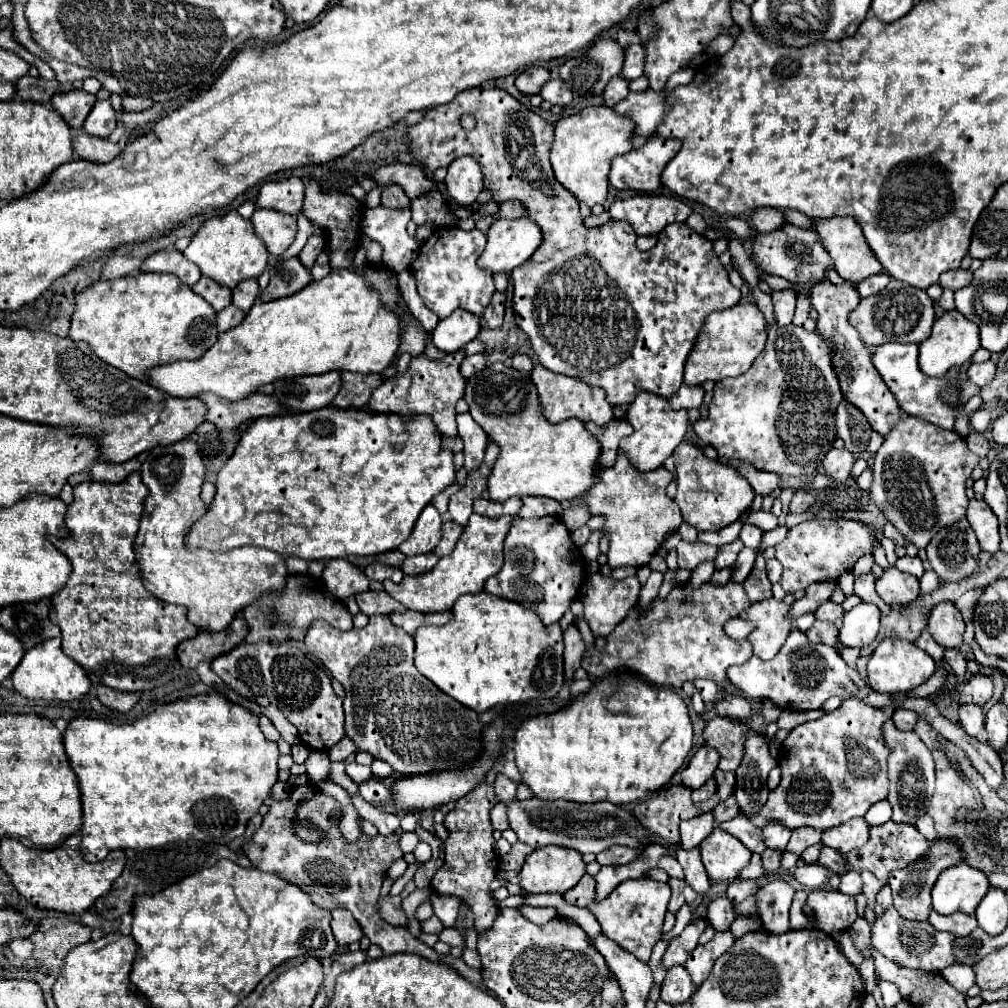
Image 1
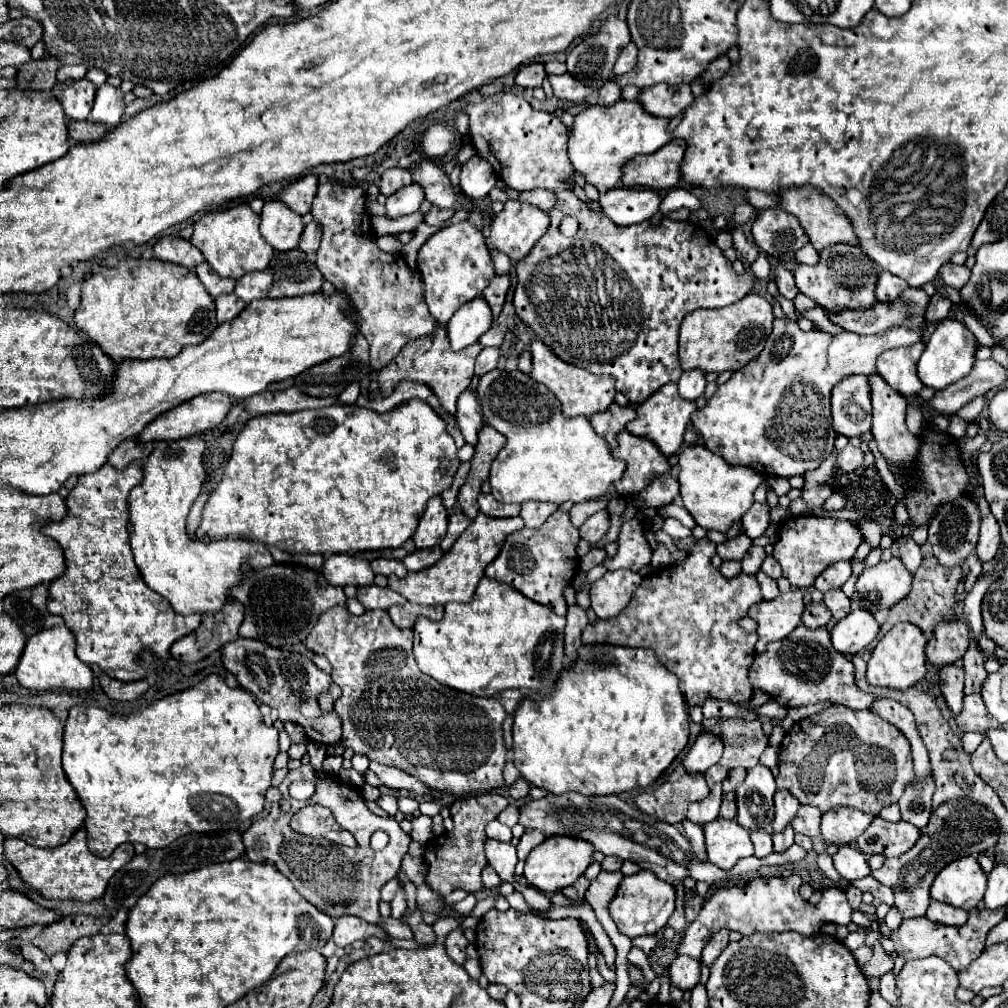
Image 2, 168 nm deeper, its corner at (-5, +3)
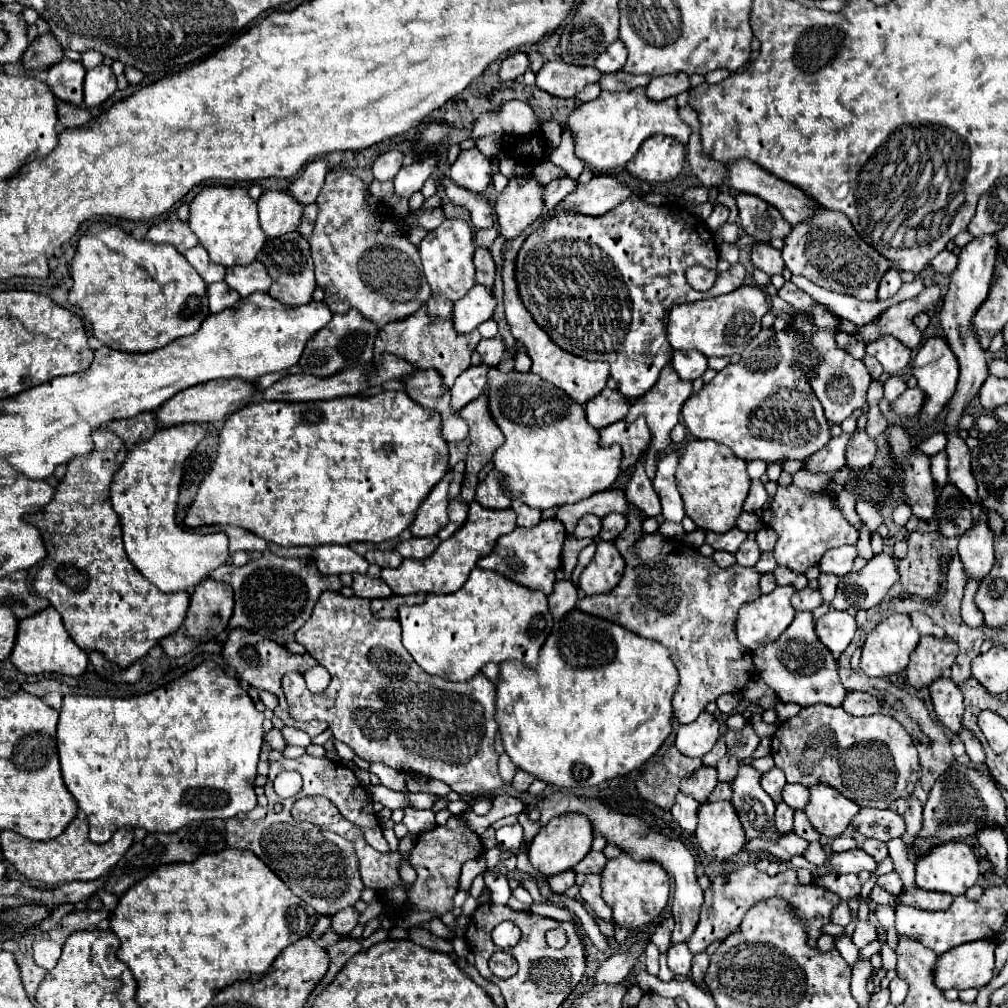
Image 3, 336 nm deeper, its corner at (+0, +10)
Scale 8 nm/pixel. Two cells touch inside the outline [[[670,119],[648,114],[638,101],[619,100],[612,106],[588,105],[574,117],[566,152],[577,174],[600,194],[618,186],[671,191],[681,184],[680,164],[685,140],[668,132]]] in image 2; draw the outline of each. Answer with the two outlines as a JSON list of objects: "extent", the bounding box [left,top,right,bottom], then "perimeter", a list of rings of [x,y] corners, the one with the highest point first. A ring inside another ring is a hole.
[{"extent":[566,99,672,194],"perimeter":[[[622,99],[612,106],[603,106],[598,103],[595,106],[588,105],[585,110],[574,117],[573,125],[568,132],[566,152],[577,174],[580,174],[587,182],[586,185],[594,186],[600,194],[603,194],[621,186],[622,166],[627,163],[627,160],[636,155],[653,154],[672,140],[672,135],[667,129],[669,121],[670,119],[657,118],[648,114],[638,101]]]},{"extent":[621,137,686,193],"perimeter":[[[672,137],[670,142],[665,143],[653,154],[636,155],[627,160],[622,166],[621,186],[636,187],[640,189],[652,189],[657,193],[660,190],[671,191],[681,184],[680,164],[686,149],[685,140]]]}]

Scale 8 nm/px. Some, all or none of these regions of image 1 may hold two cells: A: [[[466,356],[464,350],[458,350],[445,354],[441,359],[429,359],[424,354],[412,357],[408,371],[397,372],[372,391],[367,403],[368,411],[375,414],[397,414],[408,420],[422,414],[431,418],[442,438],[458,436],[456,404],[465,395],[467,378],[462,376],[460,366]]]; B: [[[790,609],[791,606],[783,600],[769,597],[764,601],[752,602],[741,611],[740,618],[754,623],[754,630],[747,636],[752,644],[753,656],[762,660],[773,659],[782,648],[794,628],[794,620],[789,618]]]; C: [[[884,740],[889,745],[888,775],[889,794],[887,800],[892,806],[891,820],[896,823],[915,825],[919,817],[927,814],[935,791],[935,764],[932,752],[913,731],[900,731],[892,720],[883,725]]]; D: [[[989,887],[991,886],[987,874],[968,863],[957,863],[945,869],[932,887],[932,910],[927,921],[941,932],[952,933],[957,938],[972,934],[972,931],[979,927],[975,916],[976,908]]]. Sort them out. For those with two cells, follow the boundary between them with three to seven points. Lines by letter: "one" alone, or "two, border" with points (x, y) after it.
A: one
B: one
C: one
D: two, border (932, 908), (941, 914), (957, 911), (974, 914)

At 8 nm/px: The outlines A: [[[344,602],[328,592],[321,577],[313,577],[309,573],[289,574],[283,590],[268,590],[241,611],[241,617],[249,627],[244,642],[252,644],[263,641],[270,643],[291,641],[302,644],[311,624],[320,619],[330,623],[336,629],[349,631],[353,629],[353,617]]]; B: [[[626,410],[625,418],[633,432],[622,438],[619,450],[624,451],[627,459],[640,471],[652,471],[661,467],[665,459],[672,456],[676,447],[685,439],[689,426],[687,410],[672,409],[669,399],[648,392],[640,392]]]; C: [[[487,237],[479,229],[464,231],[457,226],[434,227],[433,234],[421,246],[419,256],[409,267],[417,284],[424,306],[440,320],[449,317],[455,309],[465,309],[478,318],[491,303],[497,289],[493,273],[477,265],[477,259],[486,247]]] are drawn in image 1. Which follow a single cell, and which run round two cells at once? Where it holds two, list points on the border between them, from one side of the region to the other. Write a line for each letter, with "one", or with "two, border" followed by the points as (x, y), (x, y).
A: one
B: one
C: one

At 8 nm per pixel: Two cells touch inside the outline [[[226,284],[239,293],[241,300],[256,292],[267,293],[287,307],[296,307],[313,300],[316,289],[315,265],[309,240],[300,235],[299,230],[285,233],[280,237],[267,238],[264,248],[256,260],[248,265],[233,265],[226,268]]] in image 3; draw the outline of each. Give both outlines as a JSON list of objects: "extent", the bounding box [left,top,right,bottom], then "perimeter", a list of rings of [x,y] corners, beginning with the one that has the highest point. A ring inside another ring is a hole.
[{"extent":[256,230,316,307],"perimeter":[[[299,230],[285,233],[280,237],[267,238],[264,248],[258,253],[256,260],[263,263],[272,280],[267,292],[269,297],[273,297],[287,307],[304,305],[313,300],[312,294],[316,289],[315,265],[309,240],[302,237]]]},{"extent":[226,260,272,300],"perimeter":[[[258,260],[248,265],[233,265],[226,268],[226,284],[239,293],[241,300],[256,292],[267,293],[272,280],[263,263]]]}]

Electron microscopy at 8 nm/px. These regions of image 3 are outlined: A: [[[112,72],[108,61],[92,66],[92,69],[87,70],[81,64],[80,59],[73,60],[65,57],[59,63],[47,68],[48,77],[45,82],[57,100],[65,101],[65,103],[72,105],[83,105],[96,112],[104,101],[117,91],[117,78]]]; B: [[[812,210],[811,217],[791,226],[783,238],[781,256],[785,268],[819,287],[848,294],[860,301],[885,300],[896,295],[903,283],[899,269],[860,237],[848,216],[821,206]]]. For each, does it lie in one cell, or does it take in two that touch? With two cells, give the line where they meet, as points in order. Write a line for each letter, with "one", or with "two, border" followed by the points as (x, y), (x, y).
A: two, border (86, 69), (82, 84), (82, 104)
B: two, border (893, 267), (880, 279), (876, 290), (877, 299)

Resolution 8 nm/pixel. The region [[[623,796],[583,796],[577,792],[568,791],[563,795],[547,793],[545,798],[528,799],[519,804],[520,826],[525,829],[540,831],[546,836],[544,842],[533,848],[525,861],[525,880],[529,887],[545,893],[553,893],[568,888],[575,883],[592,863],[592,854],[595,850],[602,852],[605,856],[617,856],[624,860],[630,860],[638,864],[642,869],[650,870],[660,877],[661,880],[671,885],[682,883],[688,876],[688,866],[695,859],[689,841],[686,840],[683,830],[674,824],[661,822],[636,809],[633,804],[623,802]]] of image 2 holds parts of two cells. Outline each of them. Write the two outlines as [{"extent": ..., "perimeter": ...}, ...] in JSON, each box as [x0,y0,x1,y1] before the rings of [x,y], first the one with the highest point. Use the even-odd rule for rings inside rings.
[{"extent":[519,791,695,885],"perimeter":[[[568,791],[563,795],[547,793],[545,798],[528,799],[519,804],[520,826],[540,831],[542,835],[569,836],[586,840],[605,856],[617,856],[650,870],[671,885],[682,883],[688,876],[688,866],[695,859],[683,830],[674,824],[661,822],[623,802],[623,796],[583,796]]]},{"extent":[525,836,594,893],"perimeter":[[[550,836],[545,838],[542,844],[533,848],[525,861],[525,880],[529,887],[545,893],[553,893],[568,888],[575,883],[592,863],[594,847],[589,841],[569,836]]]}]

